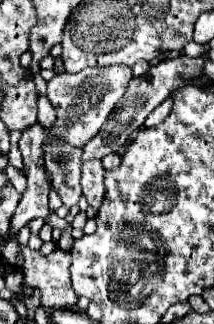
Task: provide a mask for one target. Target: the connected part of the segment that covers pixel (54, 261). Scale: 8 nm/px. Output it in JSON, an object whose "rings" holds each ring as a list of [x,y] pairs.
{"rings":[[[22,248],[24,254],[24,278],[32,288],[42,290],[42,306],[56,308],[72,308],[76,306],[78,296],[72,292],[72,284],[68,280],[70,272],[70,256],[64,250],[54,250],[48,256],[40,252],[32,252]]]}

